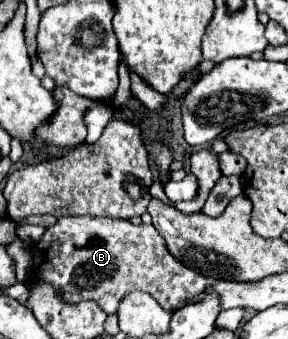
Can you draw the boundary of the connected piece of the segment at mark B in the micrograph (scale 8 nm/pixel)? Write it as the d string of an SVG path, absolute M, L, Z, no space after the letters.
M65 216L65 218L59 218L53 226L47 228L47 232L45 232L43 238L39 240L39 244L33 248L33 262L35 262L35 272L37 272L37 276L39 276L41 280L53 284L55 288L59 288L57 284L63 284L63 298L65 298L67 302L73 302L73 304L75 304L75 302L81 302L81 300L95 300L97 304L101 304L101 308L103 308L107 314L115 314L115 312L117 312L117 302L121 302L121 298L123 298L125 292L129 292L129 290L147 292L147 294L151 294L151 296L161 304L161 308L165 308L165 310L177 310L179 306L183 306L185 298L189 298L189 296L193 296L193 294L205 290L205 286L207 286L207 280L205 280L205 276L203 276L201 272L195 272L195 270L187 268L185 264L181 264L177 258L173 258L173 254L167 250L167 244L165 244L163 236L161 236L151 224L139 224L139 226L135 226L135 224L131 224L129 220L117 220L117 218L95 218L95 216Z

